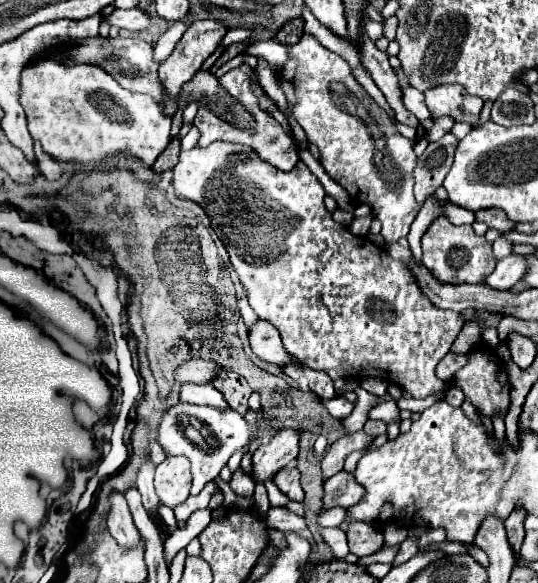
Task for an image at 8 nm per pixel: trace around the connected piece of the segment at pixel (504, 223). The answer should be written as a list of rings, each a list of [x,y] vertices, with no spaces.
[[[484,209],[484,211],[476,211],[474,215],[476,215],[476,221],[486,223],[490,229],[498,229],[500,233],[514,229],[514,223],[500,209]]]

